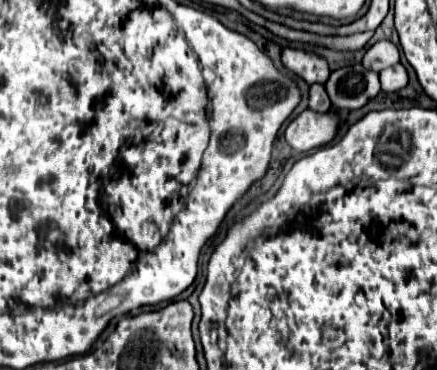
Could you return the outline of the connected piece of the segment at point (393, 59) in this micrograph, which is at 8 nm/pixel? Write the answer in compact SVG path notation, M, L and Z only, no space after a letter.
M382 40L382 42L376 42L372 48L366 50L362 66L370 68L374 72L382 72L384 68L390 68L390 66L394 66L398 62L400 62L398 48L392 42Z

